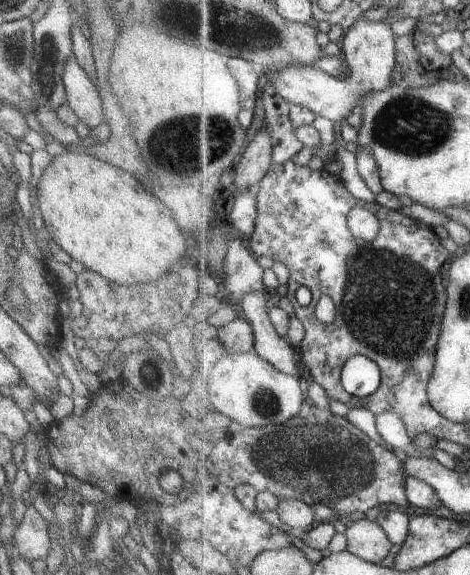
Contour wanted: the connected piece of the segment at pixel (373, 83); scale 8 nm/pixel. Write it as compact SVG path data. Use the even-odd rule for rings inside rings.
M360 20L342 38L347 70L339 77L310 65L290 65L279 71L270 70L268 80L275 84L278 94L291 104L302 104L314 111L318 117L326 117L335 124L344 123L353 112L360 109L365 93L383 91L393 84L397 65L397 37L388 21Z

